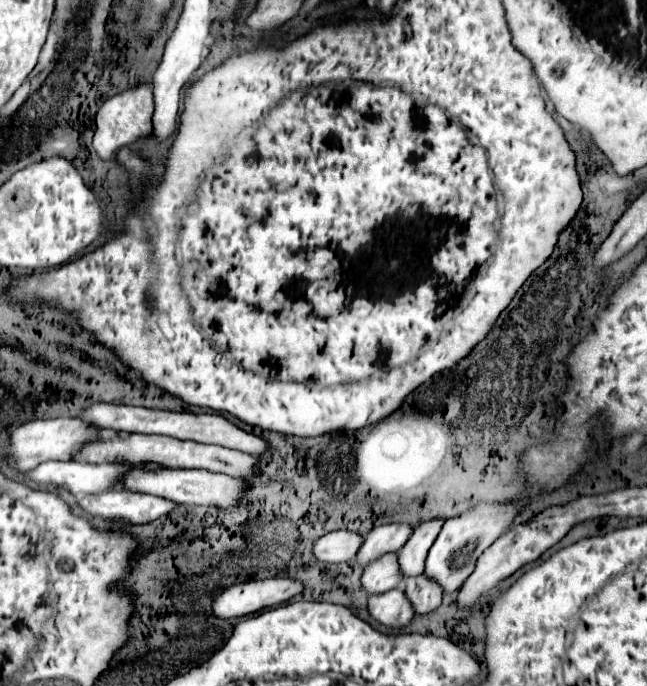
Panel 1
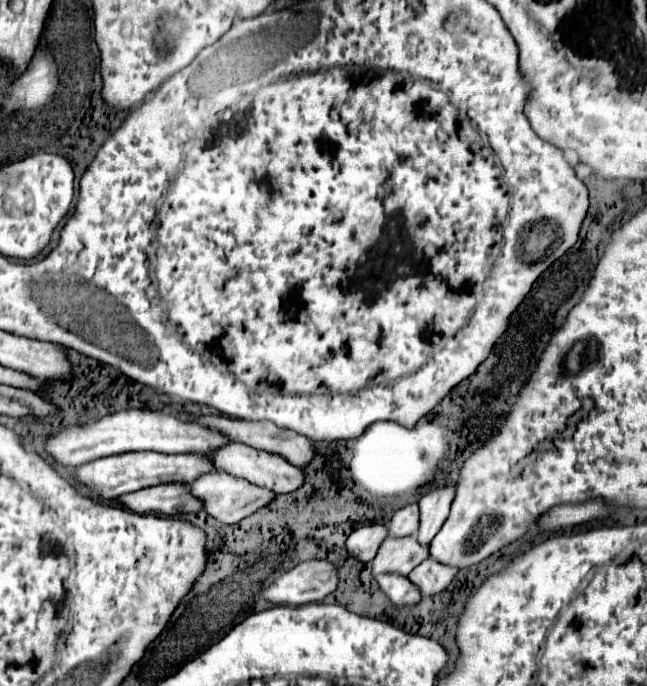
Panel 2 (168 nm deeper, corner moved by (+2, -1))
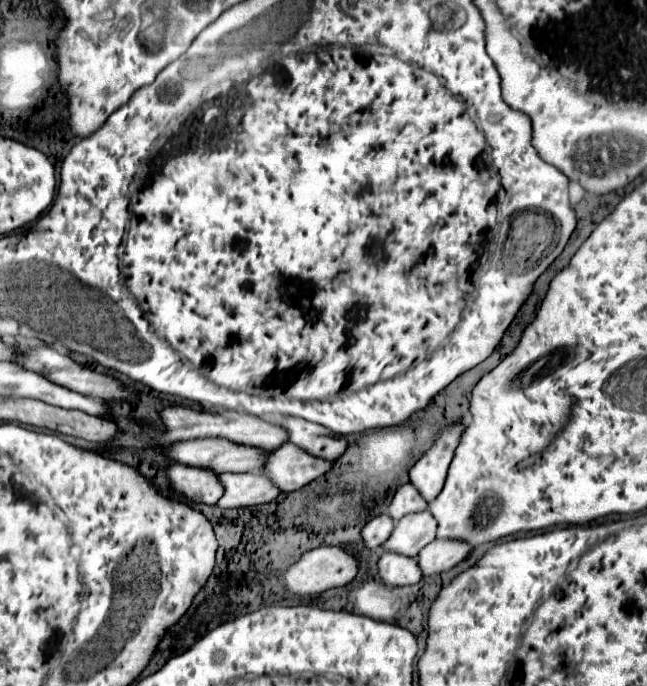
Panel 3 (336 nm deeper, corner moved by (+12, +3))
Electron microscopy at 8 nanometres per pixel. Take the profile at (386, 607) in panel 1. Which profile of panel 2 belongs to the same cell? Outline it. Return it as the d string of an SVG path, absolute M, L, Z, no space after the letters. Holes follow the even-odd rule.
M376 576L380 590L388 596L388 600L392 602L394 608L406 608L406 606L414 606L420 602L418 596L418 588L414 588L414 584L410 584L408 578L402 576Z

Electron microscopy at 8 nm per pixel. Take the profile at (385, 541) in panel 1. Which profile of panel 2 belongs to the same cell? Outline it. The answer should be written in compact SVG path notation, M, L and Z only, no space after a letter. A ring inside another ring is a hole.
M408 504L408 506L400 508L388 524L390 538L412 536L416 530L418 530L418 506L416 504Z

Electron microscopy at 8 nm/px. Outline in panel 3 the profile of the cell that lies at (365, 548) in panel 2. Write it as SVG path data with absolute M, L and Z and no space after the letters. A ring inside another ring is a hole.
M380 514L380 516L372 518L368 522L368 526L362 530L364 544L368 548L372 548L372 550L378 548L378 546L382 546L388 540L388 536L392 534L392 530L394 530L394 520L388 514Z

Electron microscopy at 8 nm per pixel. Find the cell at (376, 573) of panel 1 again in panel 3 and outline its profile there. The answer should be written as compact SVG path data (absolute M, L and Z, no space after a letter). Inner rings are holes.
M430 510L416 512L404 516L392 536L380 546L382 550L394 550L404 556L416 556L426 544L430 544L436 538L436 518L430 514Z

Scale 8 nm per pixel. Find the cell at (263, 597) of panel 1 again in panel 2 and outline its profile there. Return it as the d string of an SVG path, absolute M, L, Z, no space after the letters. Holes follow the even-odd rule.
M308 560L280 574L262 596L272 604L300 606L306 602L320 602L336 590L336 584L338 576L334 564L326 560Z

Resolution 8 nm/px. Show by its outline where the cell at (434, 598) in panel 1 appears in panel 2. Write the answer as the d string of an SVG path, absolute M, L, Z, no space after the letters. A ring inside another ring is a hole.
M424 560L422 564L418 564L410 574L410 582L418 586L422 596L436 596L442 590L448 588L448 584L452 582L452 578L456 576L456 570L444 564L438 564L434 560Z

